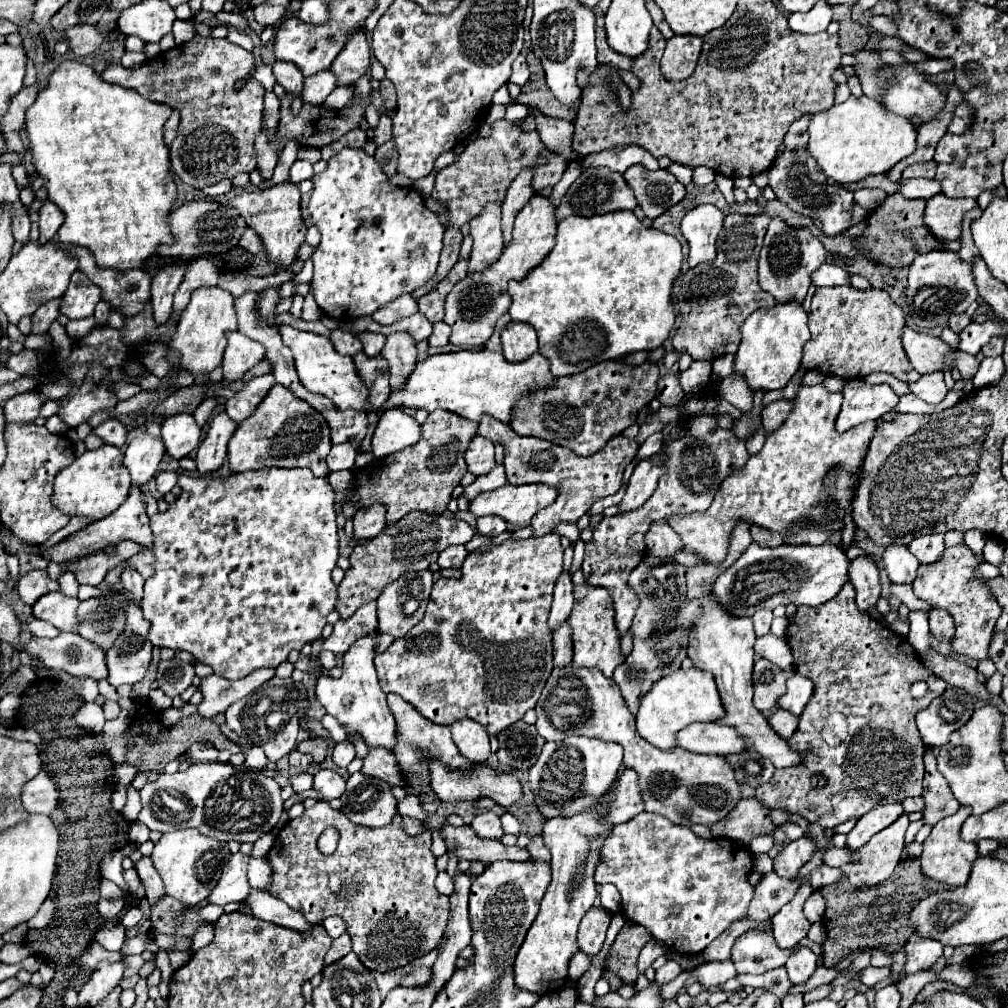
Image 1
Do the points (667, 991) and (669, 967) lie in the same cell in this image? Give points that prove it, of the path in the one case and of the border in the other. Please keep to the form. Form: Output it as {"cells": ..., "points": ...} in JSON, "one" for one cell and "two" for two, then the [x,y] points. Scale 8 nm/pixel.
{"cells":"two","points":[[660,985],[671,982],[671,980],[674,980],[675,978],[677,978],[677,976],[680,976],[685,971]]}

